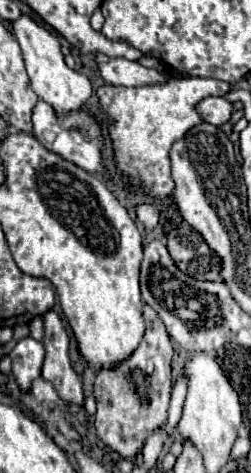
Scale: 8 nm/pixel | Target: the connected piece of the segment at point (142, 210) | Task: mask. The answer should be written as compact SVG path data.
M144 202L144 204L136 206L136 218L144 224L146 230L152 230L152 228L156 228L156 224L160 220L160 210L154 202Z

